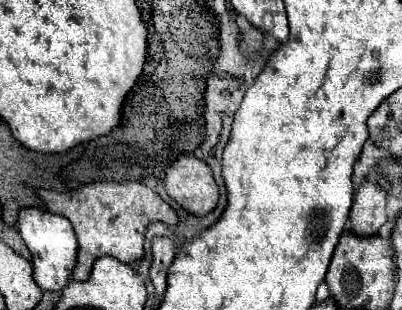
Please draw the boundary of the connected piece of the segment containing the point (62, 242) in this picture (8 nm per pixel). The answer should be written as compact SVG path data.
M23 208L17 218L17 228L33 256L33 280L41 290L59 292L71 280L71 268L75 266L77 240L71 222L59 214L47 212L43 208Z

